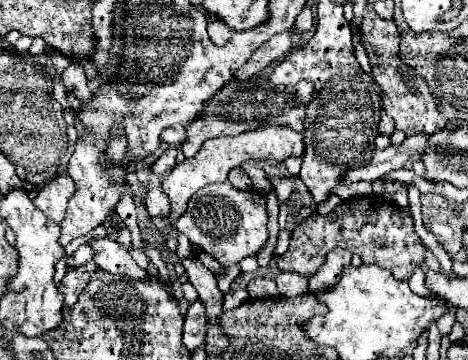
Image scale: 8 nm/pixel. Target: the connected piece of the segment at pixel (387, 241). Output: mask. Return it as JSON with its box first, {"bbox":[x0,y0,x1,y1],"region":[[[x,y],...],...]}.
{"bbox":[277,196,425,280],"region":[[[365,196],[341,202],[327,216],[311,214],[307,220],[303,220],[293,230],[289,250],[279,256],[277,264],[281,270],[313,276],[325,262],[327,252],[333,248],[345,248],[351,254],[361,256],[363,264],[375,264],[389,270],[397,280],[407,280],[413,270],[419,268],[425,254],[425,246],[413,228],[411,216],[401,216],[399,208],[381,196]]]}

